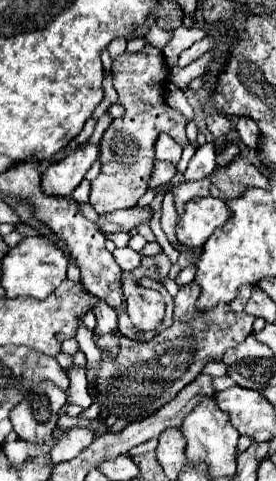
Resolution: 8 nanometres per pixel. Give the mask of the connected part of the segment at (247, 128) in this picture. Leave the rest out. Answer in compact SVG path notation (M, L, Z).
M240 117L238 123L236 123L236 129L240 133L240 139L252 147L252 149L258 149L258 143L260 143L260 129L258 125L250 119L250 117Z

